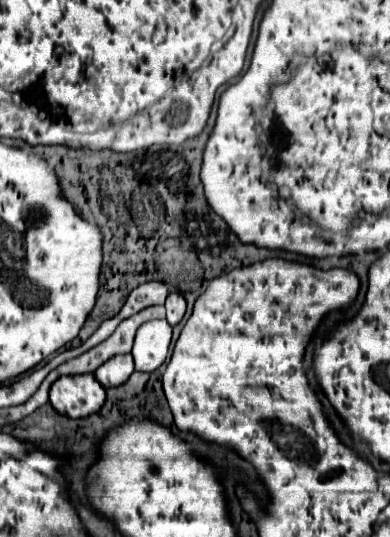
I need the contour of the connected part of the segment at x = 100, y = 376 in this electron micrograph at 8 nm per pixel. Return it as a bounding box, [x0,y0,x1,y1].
[94,354,134,388]

